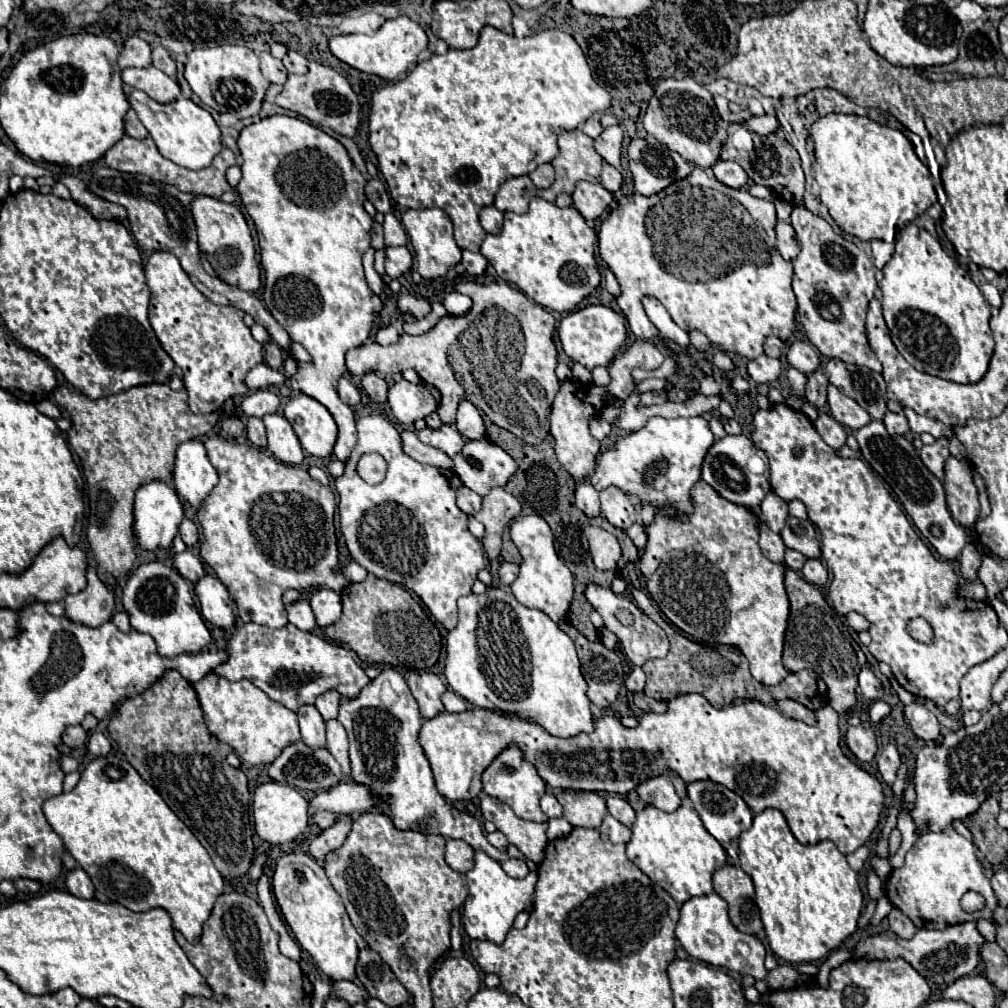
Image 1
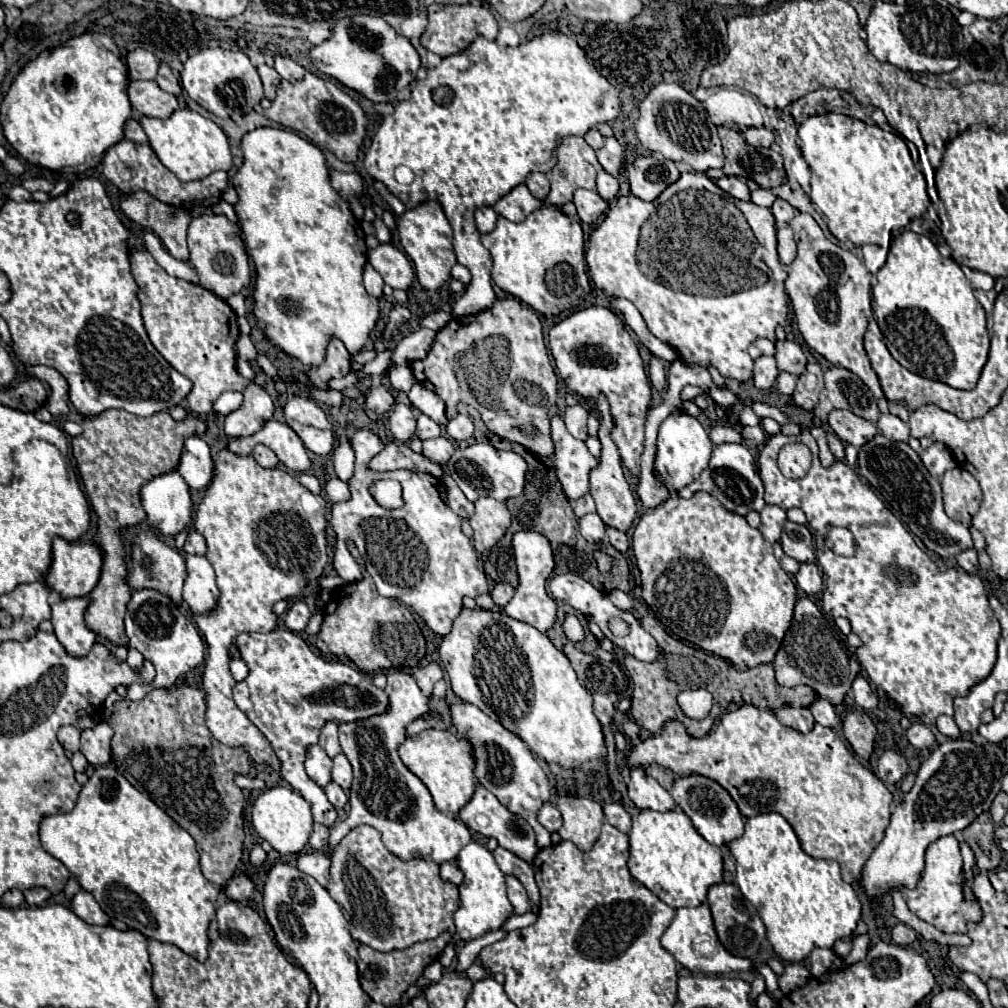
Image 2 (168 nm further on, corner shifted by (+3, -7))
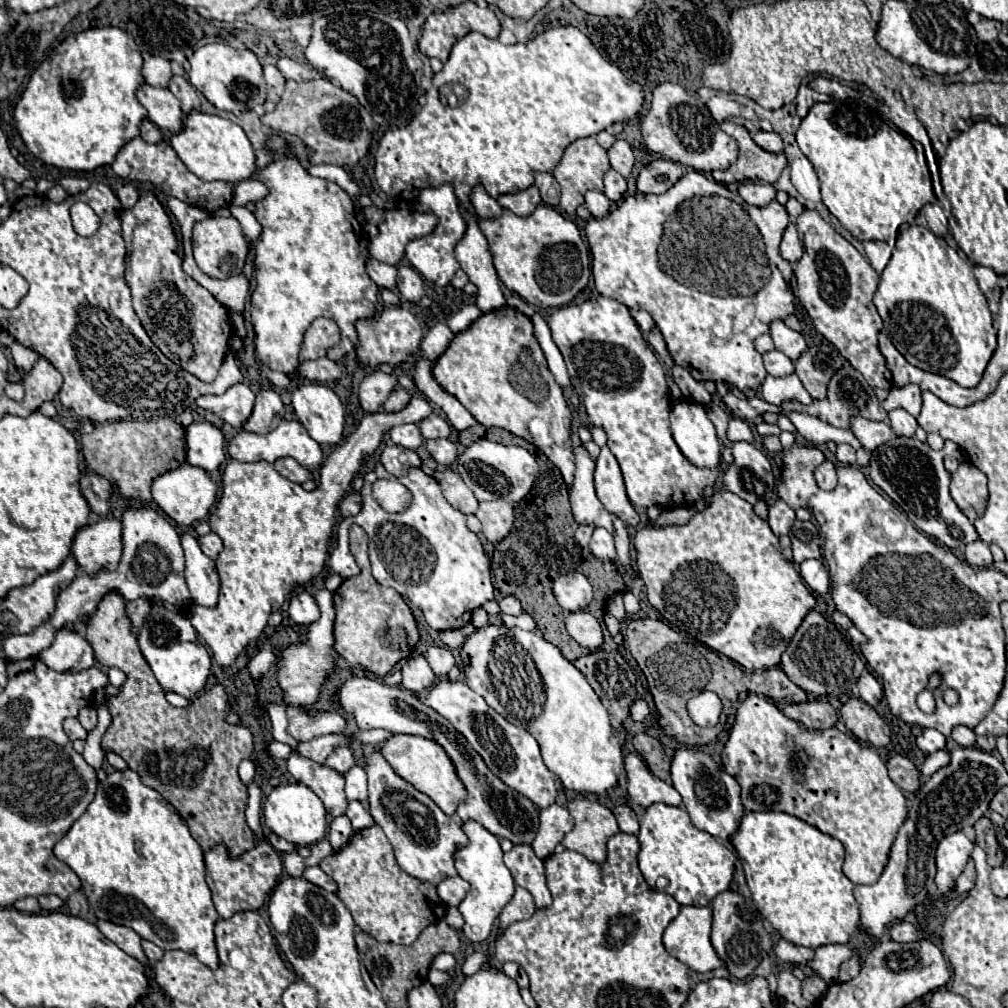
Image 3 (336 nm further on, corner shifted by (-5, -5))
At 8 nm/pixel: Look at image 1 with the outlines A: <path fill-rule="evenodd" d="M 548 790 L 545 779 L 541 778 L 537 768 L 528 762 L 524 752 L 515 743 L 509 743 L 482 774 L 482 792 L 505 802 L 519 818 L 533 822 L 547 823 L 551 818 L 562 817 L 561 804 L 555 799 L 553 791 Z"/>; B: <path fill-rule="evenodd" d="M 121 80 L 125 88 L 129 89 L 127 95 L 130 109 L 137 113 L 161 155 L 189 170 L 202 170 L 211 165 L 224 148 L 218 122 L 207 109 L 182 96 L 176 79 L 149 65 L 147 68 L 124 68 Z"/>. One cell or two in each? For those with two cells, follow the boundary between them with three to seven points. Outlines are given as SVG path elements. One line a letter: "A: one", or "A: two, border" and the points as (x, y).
A: two, border (548, 791), (540, 799), (539, 806), (550, 818)
B: two, border (129, 90), (132, 88), (140, 89), (159, 103), (169, 103), (182, 97)

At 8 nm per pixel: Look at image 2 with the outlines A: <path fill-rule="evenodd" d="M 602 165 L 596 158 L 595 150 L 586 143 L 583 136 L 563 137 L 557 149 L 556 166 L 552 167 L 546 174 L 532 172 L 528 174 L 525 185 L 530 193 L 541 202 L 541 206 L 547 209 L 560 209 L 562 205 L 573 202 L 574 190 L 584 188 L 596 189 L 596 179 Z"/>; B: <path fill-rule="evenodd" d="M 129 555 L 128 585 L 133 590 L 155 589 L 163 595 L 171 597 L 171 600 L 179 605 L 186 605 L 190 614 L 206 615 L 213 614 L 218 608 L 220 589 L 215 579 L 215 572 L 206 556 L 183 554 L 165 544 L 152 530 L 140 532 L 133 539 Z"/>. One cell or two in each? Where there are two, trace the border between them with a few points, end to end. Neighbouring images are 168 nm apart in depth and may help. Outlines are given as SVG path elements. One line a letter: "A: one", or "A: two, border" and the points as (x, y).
A: two, border (545, 174), (550, 189), (549, 193), (540, 201)
B: two, border (185, 554), (186, 576), (181, 590), (183, 602)

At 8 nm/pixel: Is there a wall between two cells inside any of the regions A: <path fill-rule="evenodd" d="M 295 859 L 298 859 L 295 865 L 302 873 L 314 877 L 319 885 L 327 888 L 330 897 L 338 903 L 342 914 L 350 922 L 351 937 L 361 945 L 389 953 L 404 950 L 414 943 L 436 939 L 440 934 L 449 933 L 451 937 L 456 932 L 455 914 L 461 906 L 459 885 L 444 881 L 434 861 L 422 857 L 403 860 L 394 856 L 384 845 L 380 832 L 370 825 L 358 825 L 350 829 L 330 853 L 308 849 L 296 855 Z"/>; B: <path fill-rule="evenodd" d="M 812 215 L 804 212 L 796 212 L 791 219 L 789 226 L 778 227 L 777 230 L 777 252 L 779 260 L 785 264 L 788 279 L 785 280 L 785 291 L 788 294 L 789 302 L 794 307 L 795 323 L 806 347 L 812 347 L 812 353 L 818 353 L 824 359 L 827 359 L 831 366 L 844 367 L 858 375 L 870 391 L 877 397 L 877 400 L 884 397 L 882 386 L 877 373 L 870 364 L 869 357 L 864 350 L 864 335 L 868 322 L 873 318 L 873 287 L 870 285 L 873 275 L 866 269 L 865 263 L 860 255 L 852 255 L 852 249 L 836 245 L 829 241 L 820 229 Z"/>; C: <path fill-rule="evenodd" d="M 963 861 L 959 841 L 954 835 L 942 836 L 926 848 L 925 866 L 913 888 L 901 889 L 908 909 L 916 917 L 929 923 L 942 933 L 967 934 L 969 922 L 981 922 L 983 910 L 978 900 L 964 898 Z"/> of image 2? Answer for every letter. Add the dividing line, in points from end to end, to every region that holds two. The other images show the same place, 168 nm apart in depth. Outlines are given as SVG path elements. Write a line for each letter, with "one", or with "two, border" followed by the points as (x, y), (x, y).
A: two, border (330, 853), (328, 870), (327, 887)
B: two, border (789, 225), (793, 241), (796, 244), (796, 254), (786, 266)
C: one

